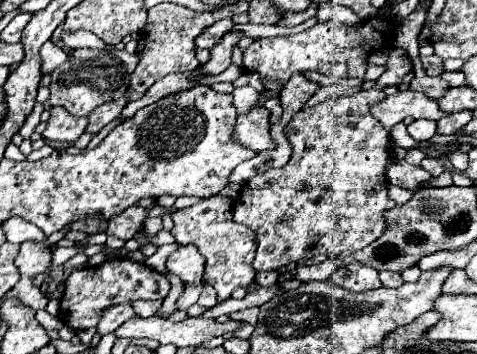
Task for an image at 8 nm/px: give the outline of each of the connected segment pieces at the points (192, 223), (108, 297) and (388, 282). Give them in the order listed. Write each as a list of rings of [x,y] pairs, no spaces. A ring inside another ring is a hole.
[[[212,195],[210,199],[180,209],[172,215],[174,227],[172,235],[178,243],[192,243],[198,247],[198,251],[206,257],[206,273],[204,281],[210,283],[218,291],[218,299],[230,299],[230,293],[236,287],[250,289],[256,271],[252,269],[254,253],[256,253],[256,233],[250,227],[238,225],[232,219],[232,205],[234,201],[224,195]]]
[[[112,259],[112,261],[104,261],[98,267],[70,273],[70,277],[66,279],[66,291],[60,299],[58,317],[74,331],[90,329],[98,325],[100,313],[104,313],[104,309],[112,305],[138,301],[138,299],[164,299],[168,291],[170,291],[170,283],[166,281],[166,277],[146,267],[144,263],[136,263],[130,259]]]
[[[382,271],[380,273],[380,281],[384,287],[400,287],[404,281],[398,273],[392,273],[392,271]]]

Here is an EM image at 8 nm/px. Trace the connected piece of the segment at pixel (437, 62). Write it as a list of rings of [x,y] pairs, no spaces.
[[[432,55],[432,57],[424,57],[424,69],[428,75],[442,75],[444,73],[444,63],[440,57]]]

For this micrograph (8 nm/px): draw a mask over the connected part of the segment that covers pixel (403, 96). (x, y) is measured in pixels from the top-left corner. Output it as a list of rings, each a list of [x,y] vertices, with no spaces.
[[[398,91],[396,95],[386,97],[382,103],[372,105],[372,115],[384,125],[384,129],[390,133],[396,123],[400,123],[404,117],[426,117],[432,121],[442,119],[446,113],[438,107],[434,99],[430,99],[424,93],[416,91]]]

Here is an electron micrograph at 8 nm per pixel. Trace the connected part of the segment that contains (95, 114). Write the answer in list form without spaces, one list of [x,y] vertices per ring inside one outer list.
[[[128,95],[126,97],[122,97],[122,99],[118,99],[118,101],[110,101],[108,105],[100,105],[100,107],[96,107],[92,113],[90,113],[90,123],[88,123],[88,127],[86,127],[86,131],[88,133],[98,133],[102,127],[106,127],[110,121],[114,121],[114,119],[118,119],[120,117],[120,113],[122,113],[122,109],[124,109],[124,105],[128,103]]]

